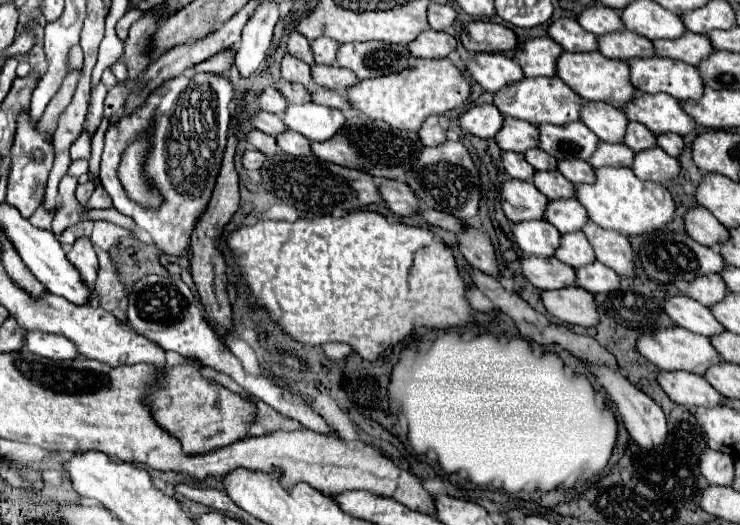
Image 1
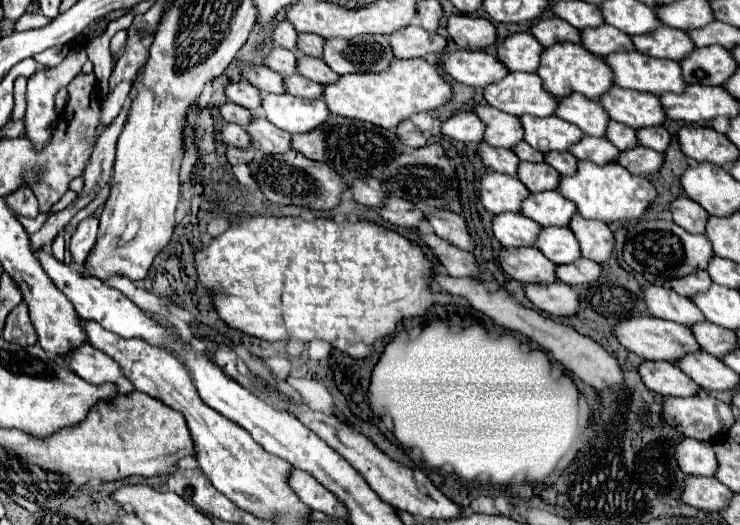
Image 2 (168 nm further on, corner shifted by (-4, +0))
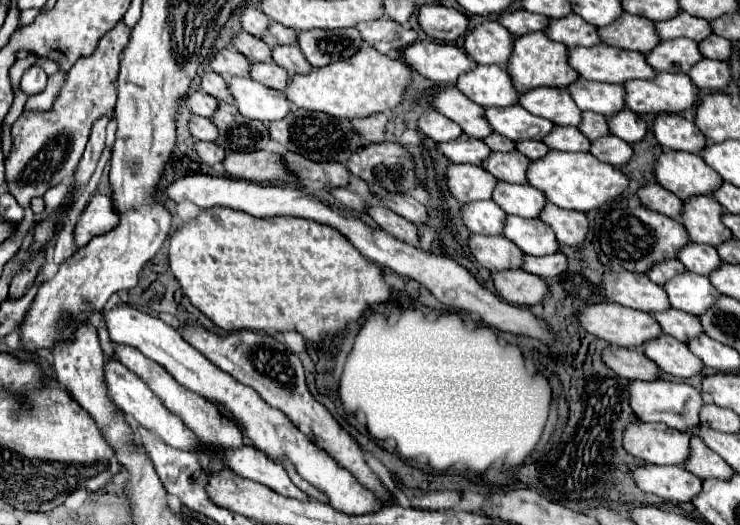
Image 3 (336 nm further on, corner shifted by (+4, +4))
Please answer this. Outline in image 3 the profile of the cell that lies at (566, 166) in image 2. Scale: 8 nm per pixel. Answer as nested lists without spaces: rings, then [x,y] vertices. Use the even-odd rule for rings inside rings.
[[[517,140],[515,148],[523,156],[527,156],[529,160],[539,160],[539,158],[543,158],[549,152],[549,148],[543,142],[539,142],[539,140]]]

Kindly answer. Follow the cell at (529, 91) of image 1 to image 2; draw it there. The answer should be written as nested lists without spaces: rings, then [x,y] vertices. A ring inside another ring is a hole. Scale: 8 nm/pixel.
[[[509,72],[501,82],[489,84],[483,90],[485,100],[507,114],[523,116],[553,116],[555,108],[559,106],[559,98],[545,92],[543,80],[537,74],[523,74],[523,72]]]

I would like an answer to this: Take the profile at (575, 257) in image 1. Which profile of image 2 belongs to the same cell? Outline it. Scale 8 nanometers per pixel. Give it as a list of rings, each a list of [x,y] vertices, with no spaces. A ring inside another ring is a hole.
[[[543,228],[535,246],[555,264],[571,264],[571,260],[581,258],[579,242],[571,228]]]

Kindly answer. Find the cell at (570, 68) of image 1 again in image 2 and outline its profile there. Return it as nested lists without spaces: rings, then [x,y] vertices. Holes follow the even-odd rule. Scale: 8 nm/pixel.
[[[561,42],[561,44],[547,48],[541,54],[541,64],[539,64],[537,74],[543,78],[545,90],[557,98],[569,96],[571,92],[581,92],[587,98],[599,100],[599,96],[603,96],[603,92],[611,90],[613,86],[611,66],[605,64],[603,58],[587,52],[581,44],[571,44],[571,42]]]

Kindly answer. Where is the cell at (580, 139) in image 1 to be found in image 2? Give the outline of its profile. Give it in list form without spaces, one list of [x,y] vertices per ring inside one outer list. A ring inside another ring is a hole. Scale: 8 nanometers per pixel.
[[[525,114],[519,120],[525,128],[525,142],[543,154],[553,150],[567,152],[573,144],[577,144],[579,138],[585,136],[575,124],[567,120],[557,120],[557,116],[535,118]]]

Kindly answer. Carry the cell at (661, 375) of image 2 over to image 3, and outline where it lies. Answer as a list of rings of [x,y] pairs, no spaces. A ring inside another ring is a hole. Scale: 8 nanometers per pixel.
[[[609,346],[603,350],[603,362],[627,380],[657,380],[659,376],[659,368],[639,350]]]

